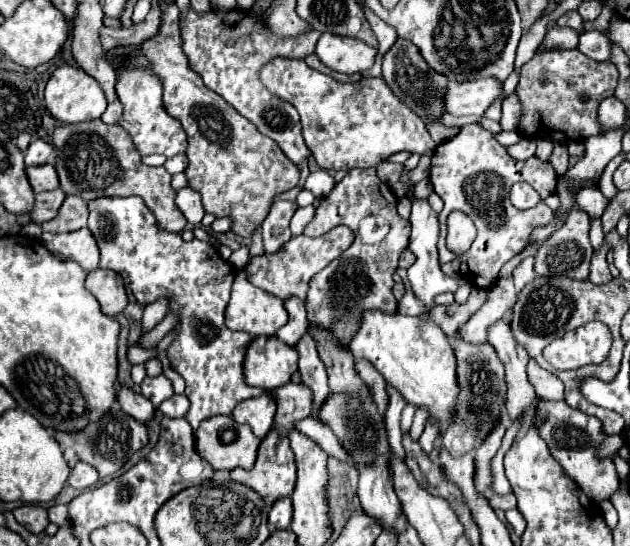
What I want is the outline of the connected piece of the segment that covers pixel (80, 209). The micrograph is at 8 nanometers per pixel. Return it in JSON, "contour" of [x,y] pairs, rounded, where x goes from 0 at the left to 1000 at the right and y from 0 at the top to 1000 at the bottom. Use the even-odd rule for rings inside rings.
{"contour":[[[103,361],[94,390],[87,401],[75,405],[65,412],[68,423],[78,423],[78,427],[103,427],[103,423],[122,423],[129,416],[138,412],[138,397],[141,397],[141,386],[138,386],[138,372],[129,364],[129,361]]]}

